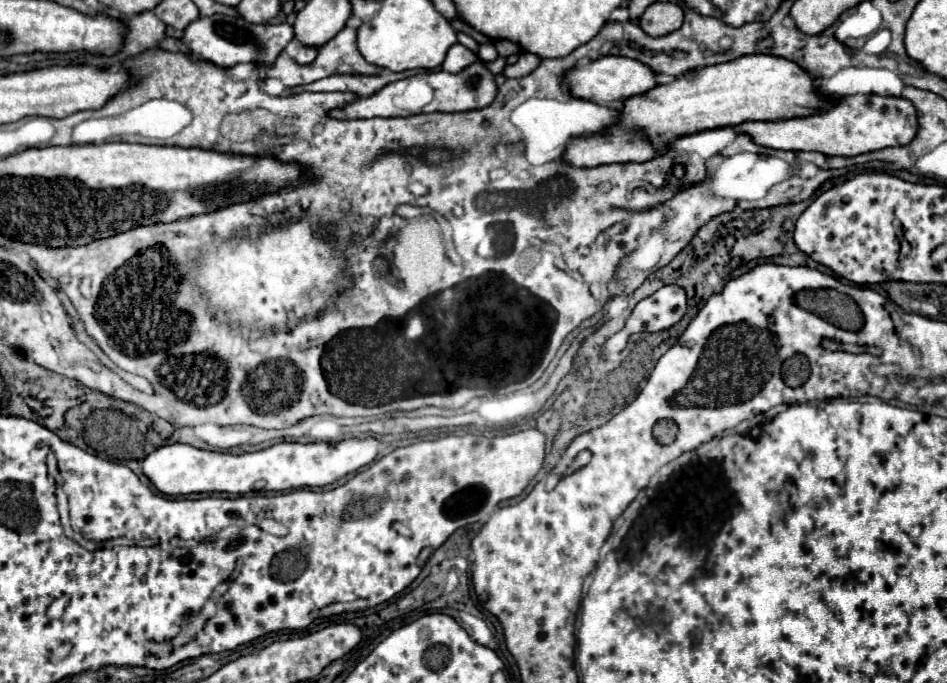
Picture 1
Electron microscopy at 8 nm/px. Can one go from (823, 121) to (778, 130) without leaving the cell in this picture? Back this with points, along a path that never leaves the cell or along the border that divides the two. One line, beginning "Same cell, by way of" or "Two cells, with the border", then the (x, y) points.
Same cell, by way of (805, 128)

